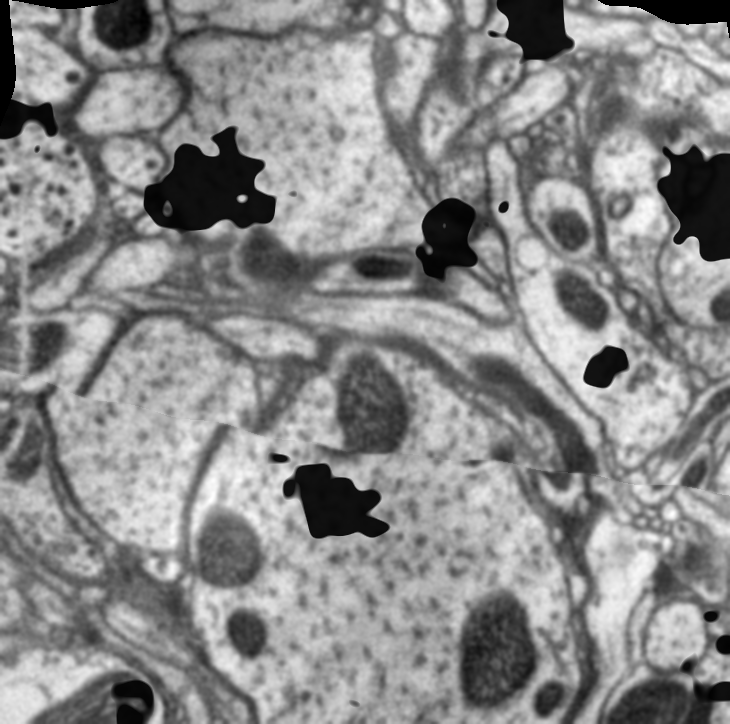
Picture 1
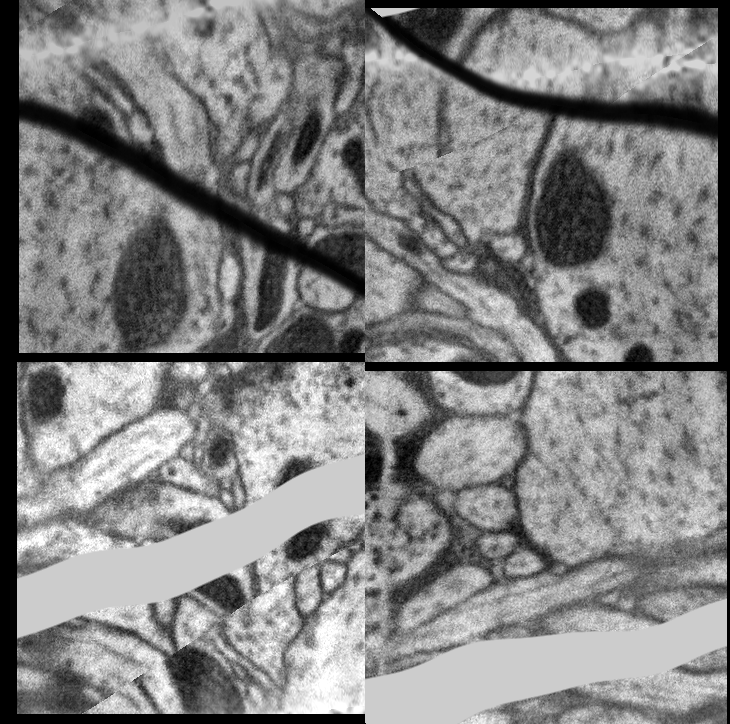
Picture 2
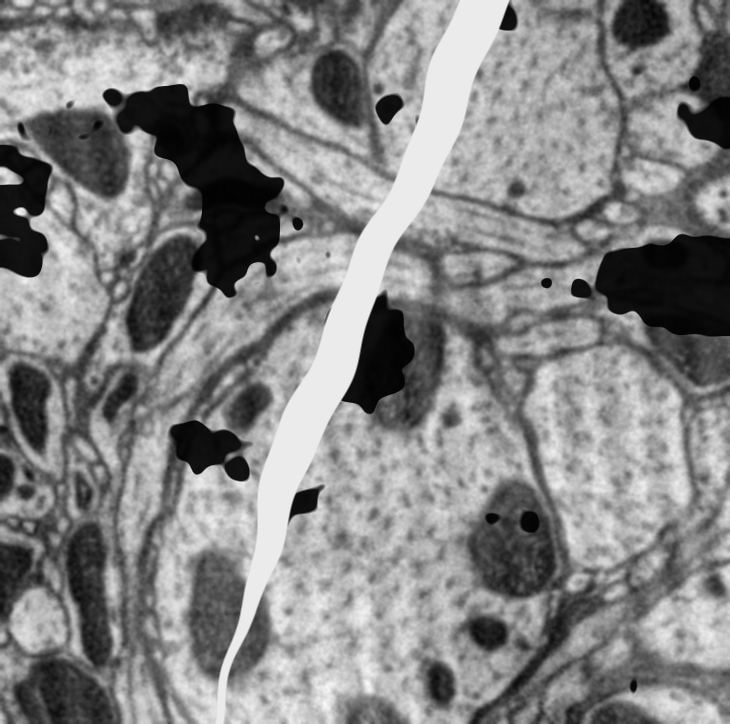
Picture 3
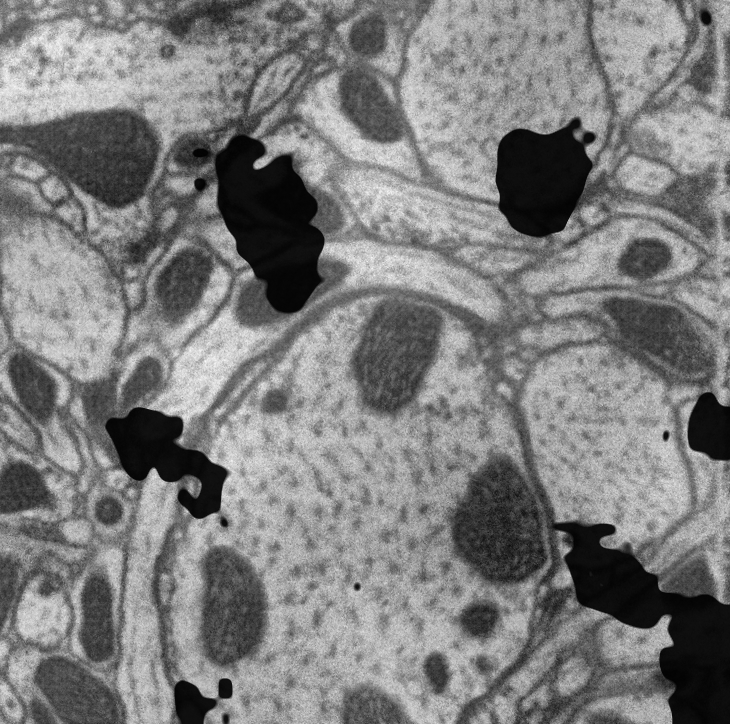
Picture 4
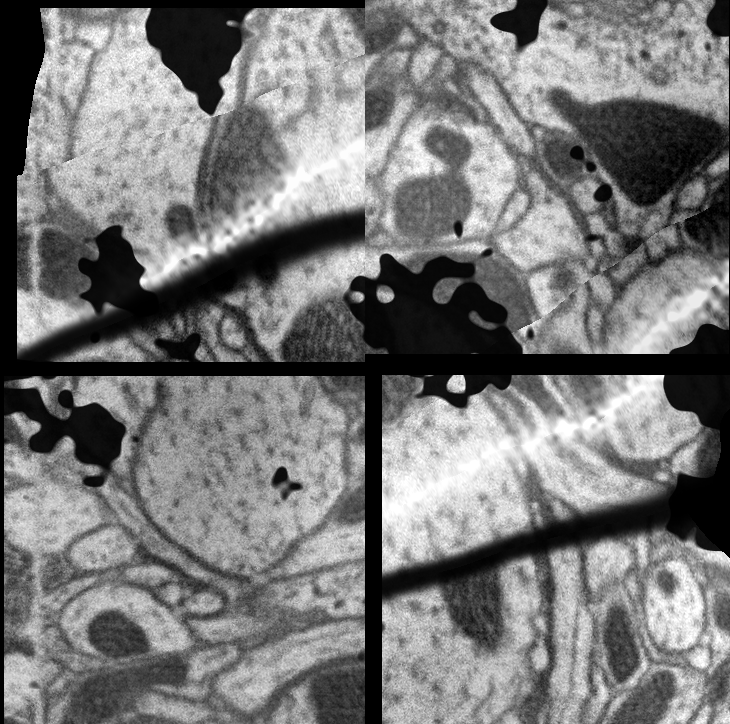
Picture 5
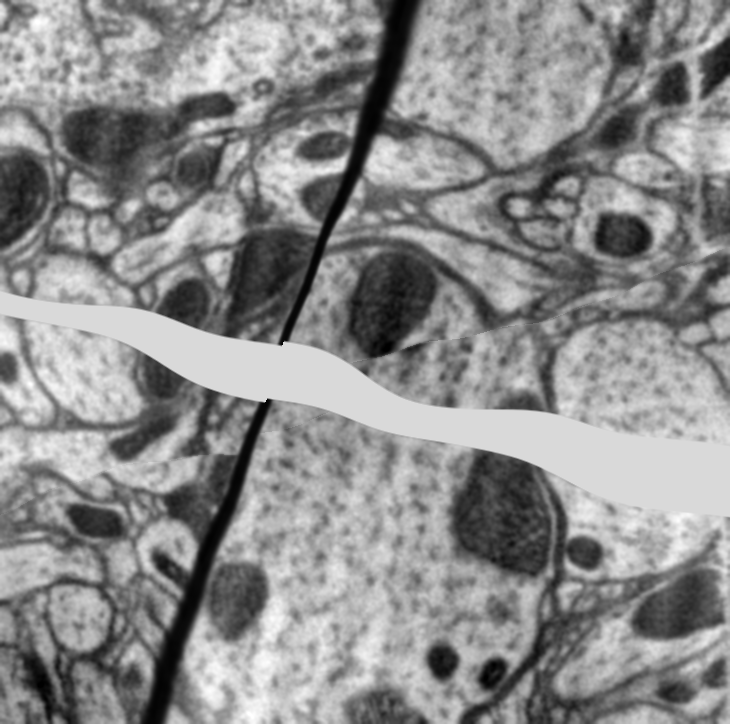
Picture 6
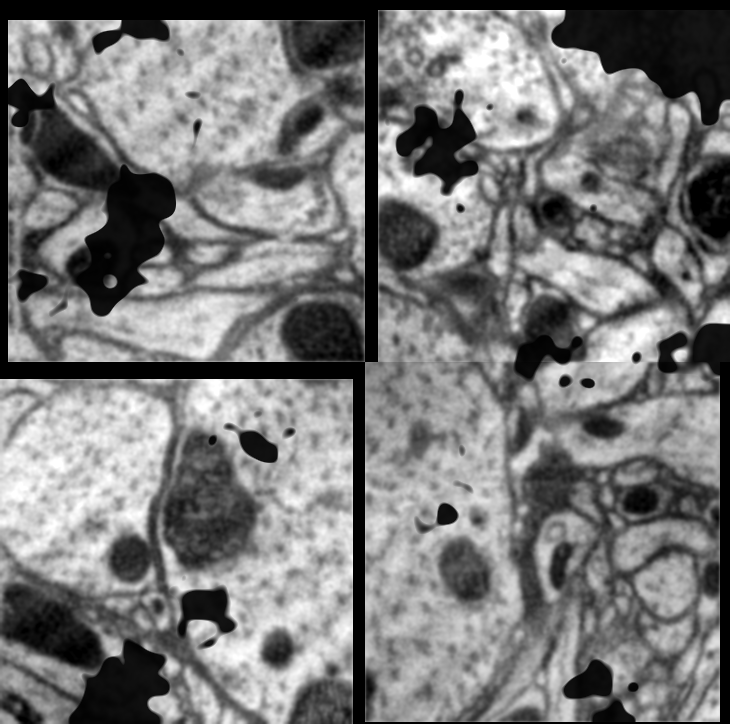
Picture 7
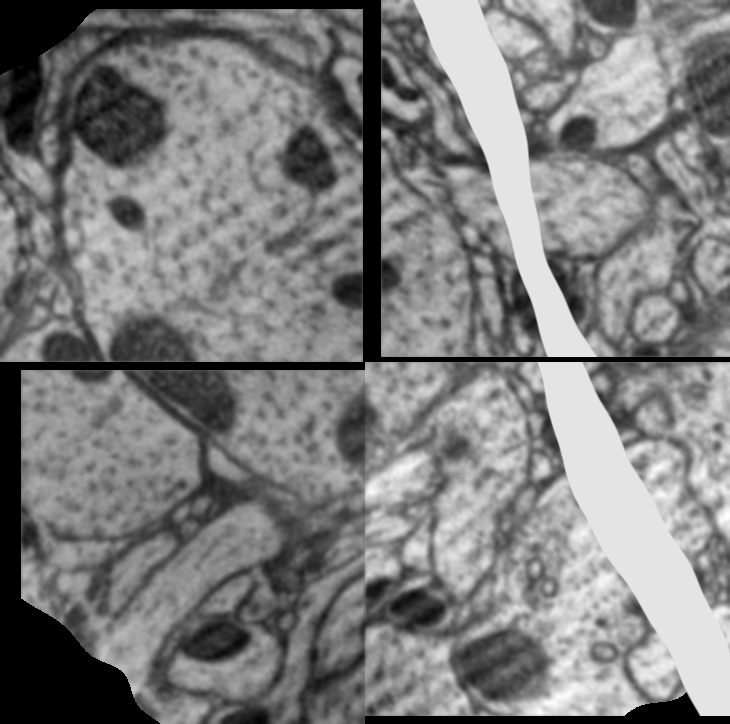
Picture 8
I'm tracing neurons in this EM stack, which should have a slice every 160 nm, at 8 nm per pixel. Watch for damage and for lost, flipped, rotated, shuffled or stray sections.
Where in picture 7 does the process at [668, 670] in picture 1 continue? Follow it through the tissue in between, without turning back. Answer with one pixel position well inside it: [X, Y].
[667, 587]

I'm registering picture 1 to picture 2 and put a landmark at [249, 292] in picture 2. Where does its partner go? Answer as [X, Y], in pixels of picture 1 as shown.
[591, 640]

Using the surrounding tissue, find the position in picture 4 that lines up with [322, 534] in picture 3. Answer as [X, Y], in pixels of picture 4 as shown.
[309, 529]

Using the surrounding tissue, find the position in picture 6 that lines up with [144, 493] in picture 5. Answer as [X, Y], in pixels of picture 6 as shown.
[583, 109]

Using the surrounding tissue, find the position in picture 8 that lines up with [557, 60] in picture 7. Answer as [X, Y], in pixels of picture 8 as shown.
[727, 487]

